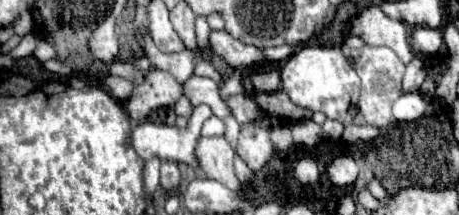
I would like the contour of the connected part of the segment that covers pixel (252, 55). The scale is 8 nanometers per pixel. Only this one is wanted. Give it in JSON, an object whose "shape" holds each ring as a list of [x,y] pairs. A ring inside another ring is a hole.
{"shape":[[[225,29],[209,33],[209,47],[213,53],[223,57],[231,67],[253,67],[265,61],[263,53],[257,47],[233,39],[231,33],[227,33]]]}

